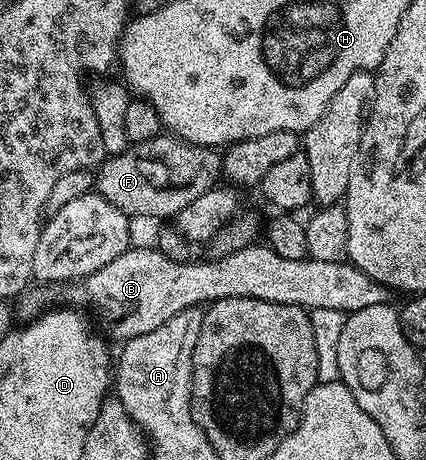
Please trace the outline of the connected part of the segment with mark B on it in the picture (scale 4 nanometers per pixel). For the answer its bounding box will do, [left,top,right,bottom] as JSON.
[67,243,390,343]

